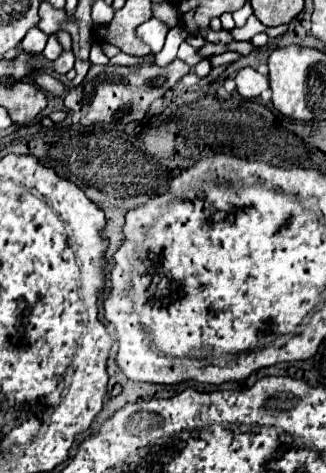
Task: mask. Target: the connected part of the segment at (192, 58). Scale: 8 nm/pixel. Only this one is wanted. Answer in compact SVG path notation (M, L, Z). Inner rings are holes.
M182 42L182 44L180 44L178 58L180 58L180 60L184 60L186 64L190 64L190 66L196 66L196 64L202 60L202 56L198 54L198 50L196 50L196 48L192 48L188 42Z

